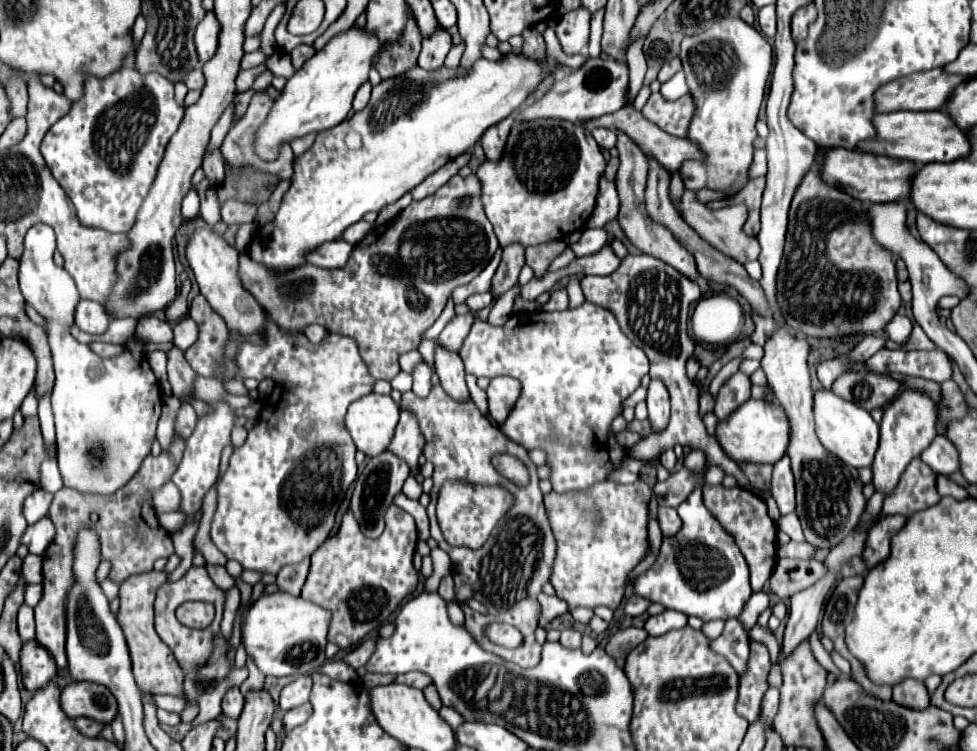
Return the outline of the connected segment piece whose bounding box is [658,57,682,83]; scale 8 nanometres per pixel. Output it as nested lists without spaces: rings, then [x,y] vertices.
[[[674,57],[674,59],[666,61],[666,63],[662,65],[660,73],[658,73],[658,81],[660,81],[660,83],[668,81],[668,79],[670,79],[674,73],[678,73],[680,69],[682,69],[682,63],[680,63],[680,59],[678,59],[678,57]]]

